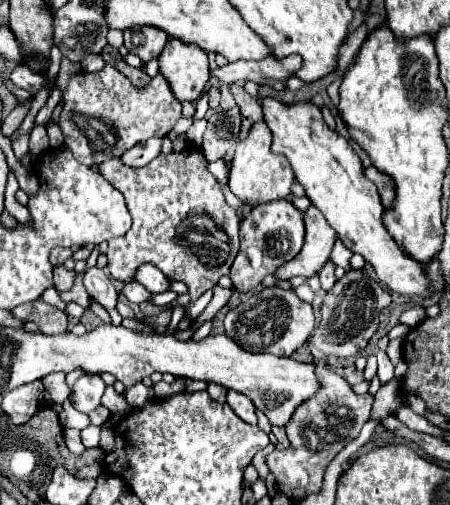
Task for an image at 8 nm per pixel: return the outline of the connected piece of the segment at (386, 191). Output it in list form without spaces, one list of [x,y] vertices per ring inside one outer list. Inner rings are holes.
[[[367,166],[365,176],[375,182],[375,186],[379,188],[379,196],[381,196],[383,204],[385,204],[387,208],[391,208],[393,202],[395,202],[395,182],[393,182],[387,174],[379,172],[375,166]]]

